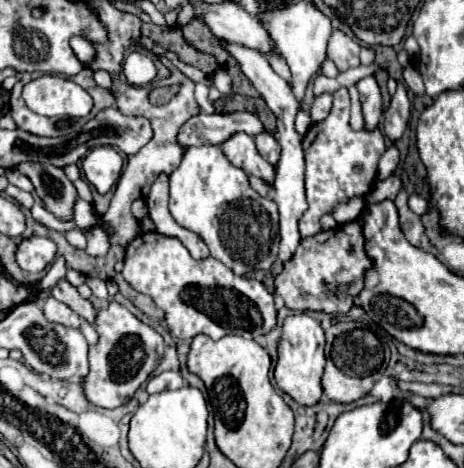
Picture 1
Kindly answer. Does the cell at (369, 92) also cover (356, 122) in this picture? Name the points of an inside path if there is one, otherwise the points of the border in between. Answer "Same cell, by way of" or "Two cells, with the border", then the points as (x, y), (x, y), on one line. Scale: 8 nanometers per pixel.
Two cells, with the border (356, 85), (360, 95), (361, 109), (363, 112), (365, 122), (365, 130)

